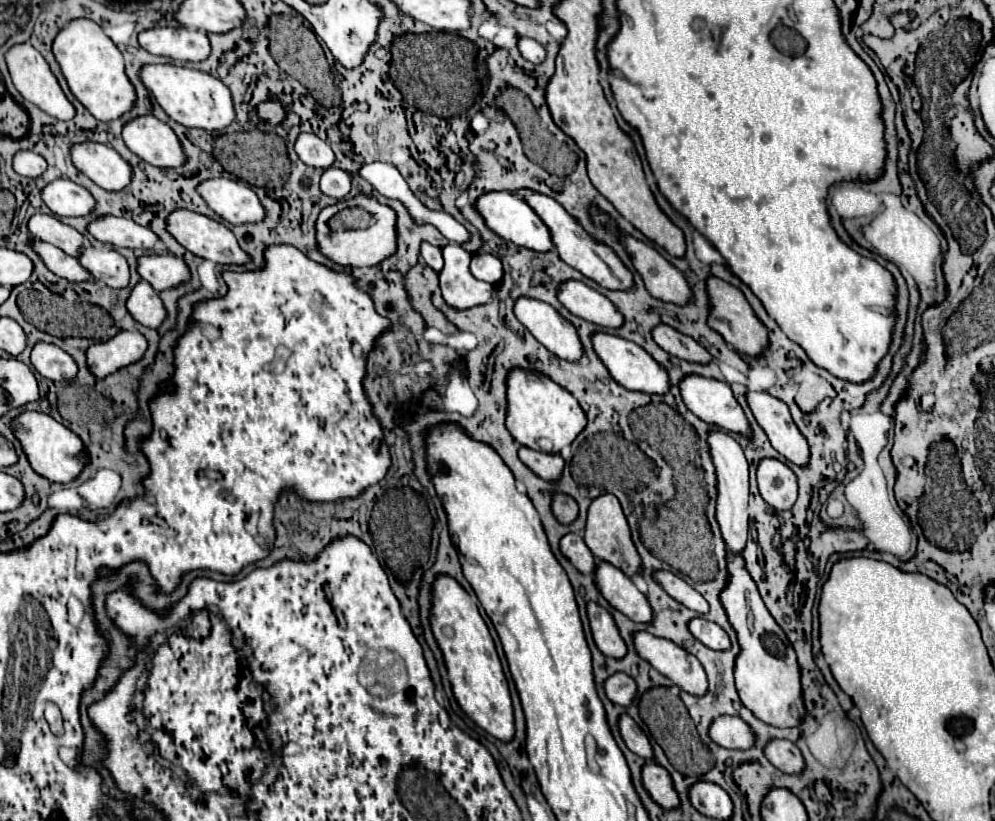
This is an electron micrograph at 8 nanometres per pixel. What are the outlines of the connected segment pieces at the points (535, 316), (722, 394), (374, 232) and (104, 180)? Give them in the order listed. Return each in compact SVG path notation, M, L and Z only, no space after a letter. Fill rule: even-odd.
M519 297L513 305L513 313L527 327L527 331L559 359L581 359L583 347L575 327L551 305L531 297Z
M685 375L679 381L679 391L687 409L705 423L751 437L745 413L727 383L701 375Z
M359 195L359 197L349 199L349 201L343 199L343 201L337 201L335 205L325 207L319 213L317 223L315 223L315 235L317 235L317 249L327 259L331 259L337 265L343 265L343 267L371 267L371 265L379 265L383 259L393 255L395 247L397 247L395 245L395 211L391 207L387 207L387 205L377 203L371 197L365 197L365 195ZM345 207L361 207L361 209L365 209L373 217L373 225L369 225L367 229L331 231L329 229L329 219L333 215L337 215Z
M75 143L71 147L73 165L103 189L119 191L131 181L131 167L121 155L103 143Z

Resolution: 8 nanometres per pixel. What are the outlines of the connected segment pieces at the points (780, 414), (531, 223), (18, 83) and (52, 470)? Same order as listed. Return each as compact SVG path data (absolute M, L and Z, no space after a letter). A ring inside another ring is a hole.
M747 391L747 403L771 445L785 459L805 465L809 459L809 445L793 423L789 407L781 399L763 391Z
M489 191L477 197L475 209L483 217L485 225L503 237L505 241L513 241L519 247L527 247L531 251L549 251L551 249L551 235L545 227L545 223L537 217L537 213L519 197L509 191Z
M25 43L25 45L13 45L13 49L9 49L9 53L5 53L5 61L7 61L7 67L9 67L9 73L11 73L11 79L13 79L13 85L17 87L17 91L27 99L31 101L33 105L41 107L45 113L57 117L57 119L71 119L75 115L75 109L73 105L67 101L67 97L63 95L55 75L51 73L47 61L43 59L41 53L37 53L37 49L33 49L33 45Z
M25 411L25 413L17 415L17 427L13 429L13 433L19 439L29 465L41 477L55 481L55 483L69 483L83 469L85 453L83 453L81 439L73 431L69 431L67 427L57 423L53 417L39 413L39 411Z

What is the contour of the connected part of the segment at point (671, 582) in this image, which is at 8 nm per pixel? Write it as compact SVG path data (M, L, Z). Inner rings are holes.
M655 569L653 571L653 579L665 589L667 595L671 595L675 601L679 601L681 605L697 611L697 613L707 613L709 605L707 601L691 587L687 585L681 577L677 577L671 571L663 571L663 569Z

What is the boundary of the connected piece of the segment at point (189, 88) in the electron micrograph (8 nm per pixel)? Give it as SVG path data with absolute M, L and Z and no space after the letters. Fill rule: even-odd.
M171 63L165 65L143 65L139 71L139 77L143 85L153 93L155 101L161 105L161 109L173 117L173 121L185 125L185 127L199 127L207 131L223 131L233 119L233 101L229 89L213 75L189 69L189 67L177 67Z

